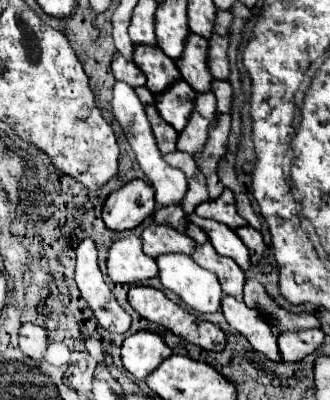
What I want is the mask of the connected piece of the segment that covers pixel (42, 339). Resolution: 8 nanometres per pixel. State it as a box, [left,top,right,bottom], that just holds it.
[18,324,48,360]

